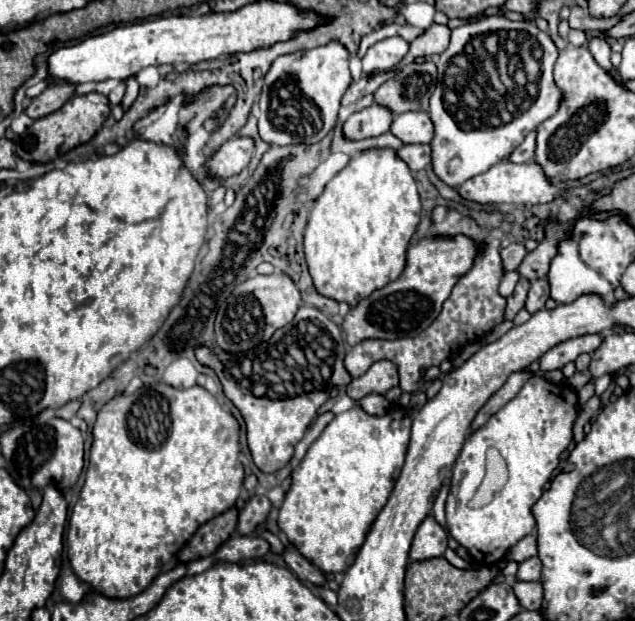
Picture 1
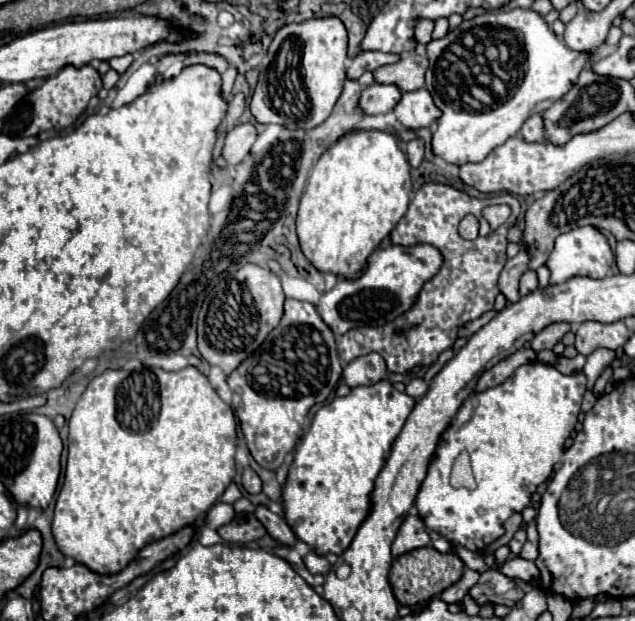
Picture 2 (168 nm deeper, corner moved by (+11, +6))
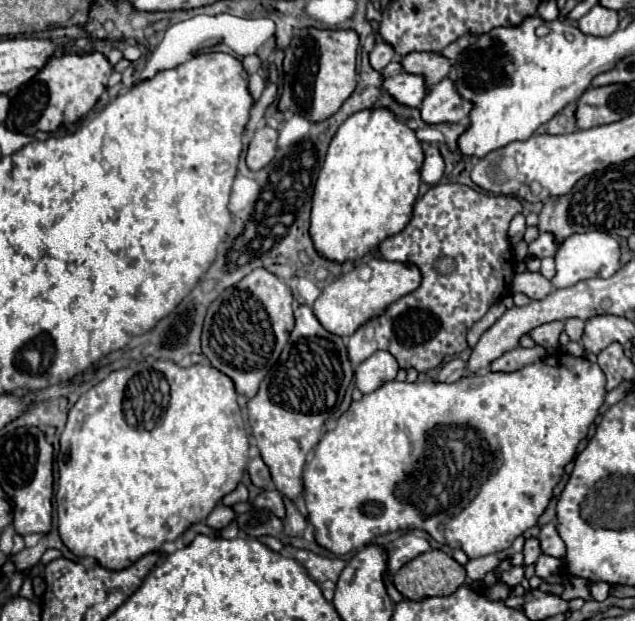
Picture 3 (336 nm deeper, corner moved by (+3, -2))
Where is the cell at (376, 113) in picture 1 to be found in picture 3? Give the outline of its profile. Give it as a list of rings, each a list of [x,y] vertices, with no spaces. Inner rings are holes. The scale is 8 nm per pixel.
[[[400,73],[396,77],[390,77],[388,81],[384,81],[384,89],[398,103],[410,105],[410,107],[418,107],[428,93],[424,77],[420,77],[416,73]]]

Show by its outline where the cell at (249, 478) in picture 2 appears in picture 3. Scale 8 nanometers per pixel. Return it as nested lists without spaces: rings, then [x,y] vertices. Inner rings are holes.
[[[256,455],[250,465],[248,465],[248,473],[250,473],[250,479],[256,487],[266,487],[266,481],[264,479],[272,479],[270,477],[270,471],[268,471],[268,465],[264,463],[264,459],[260,455]]]

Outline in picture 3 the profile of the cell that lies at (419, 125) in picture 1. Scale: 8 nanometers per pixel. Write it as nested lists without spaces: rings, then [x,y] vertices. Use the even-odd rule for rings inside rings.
[[[442,79],[428,91],[426,99],[420,105],[420,111],[422,119],[432,125],[458,123],[470,115],[472,101],[456,93],[456,85],[452,85],[452,79]]]

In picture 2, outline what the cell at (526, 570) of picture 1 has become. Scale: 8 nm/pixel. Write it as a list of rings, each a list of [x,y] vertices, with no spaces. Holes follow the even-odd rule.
[[[530,523],[530,527],[528,527],[528,541],[524,543],[518,557],[528,559],[528,561],[536,561],[536,557],[538,557],[538,533],[536,533],[534,523]]]

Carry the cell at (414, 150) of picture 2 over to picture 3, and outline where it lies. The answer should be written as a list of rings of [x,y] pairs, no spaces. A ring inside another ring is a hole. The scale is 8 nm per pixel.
[[[426,145],[424,155],[426,155],[426,159],[422,165],[422,181],[428,185],[434,185],[444,175],[444,159],[440,155],[440,149],[434,145]]]

